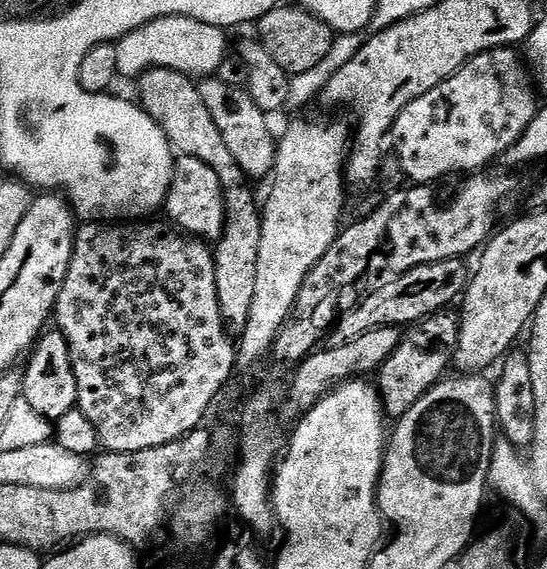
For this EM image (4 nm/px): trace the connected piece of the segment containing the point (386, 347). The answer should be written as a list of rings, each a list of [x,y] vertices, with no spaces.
[[[378,326],[372,332],[364,332],[364,336],[356,336],[356,340],[345,342],[343,346],[330,346],[315,349],[308,357],[302,359],[294,379],[290,382],[290,391],[284,394],[284,410],[293,416],[301,416],[311,410],[325,394],[336,389],[341,382],[352,378],[373,375],[384,364],[388,356],[400,344],[403,331],[397,326]]]

